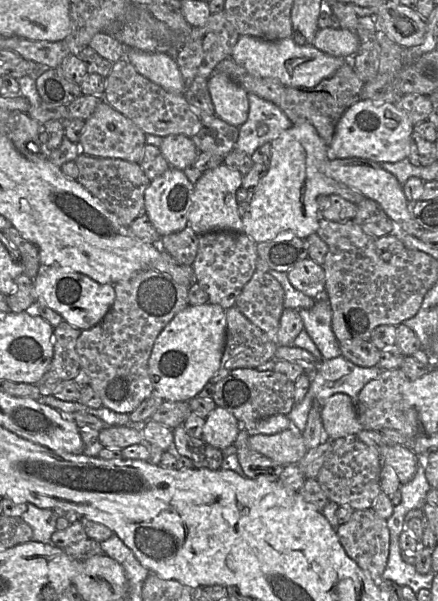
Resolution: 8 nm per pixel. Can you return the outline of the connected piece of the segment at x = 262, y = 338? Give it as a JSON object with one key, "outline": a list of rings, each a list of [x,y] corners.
{"outline":[[[235,305],[226,309],[225,345],[220,366],[210,382],[217,383],[236,368],[256,369],[275,357],[278,346]]]}

